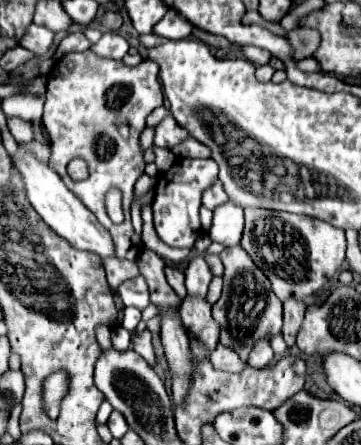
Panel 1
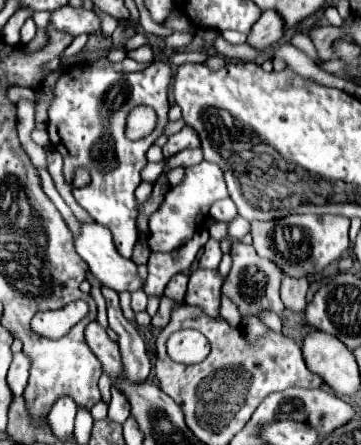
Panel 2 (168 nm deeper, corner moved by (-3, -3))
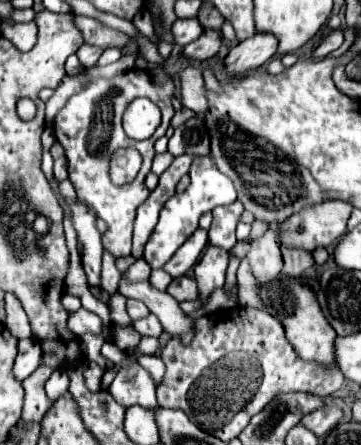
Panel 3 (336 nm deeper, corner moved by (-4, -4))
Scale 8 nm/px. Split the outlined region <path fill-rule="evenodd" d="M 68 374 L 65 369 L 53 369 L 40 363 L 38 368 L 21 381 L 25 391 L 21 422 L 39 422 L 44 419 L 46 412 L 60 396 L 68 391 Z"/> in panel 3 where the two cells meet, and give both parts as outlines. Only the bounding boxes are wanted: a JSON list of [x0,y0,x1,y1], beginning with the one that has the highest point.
[[21,363,54,424],[44,369,68,402]]

